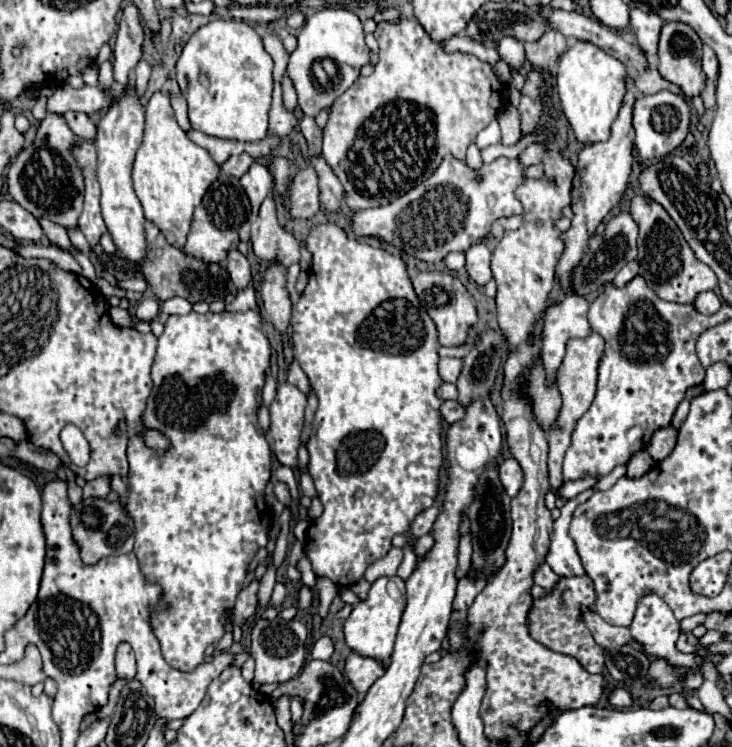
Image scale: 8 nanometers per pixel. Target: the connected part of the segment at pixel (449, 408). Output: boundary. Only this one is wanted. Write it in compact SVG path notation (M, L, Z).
M456 400L444 401L440 412L443 420L449 424L458 422L465 416L465 409Z

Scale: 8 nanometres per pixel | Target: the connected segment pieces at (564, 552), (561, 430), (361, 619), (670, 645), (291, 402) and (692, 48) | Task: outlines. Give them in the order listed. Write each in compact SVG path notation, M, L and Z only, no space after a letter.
M585 490L577 498L567 500L565 506L561 508L561 516L553 524L553 538L551 538L551 546L549 546L549 554L547 554L547 564L559 576L585 576L575 542L569 538L569 522L571 522L573 510L581 502L585 502L591 494L593 494L593 490Z
M589 334L585 338L569 338L569 348L565 358L557 370L557 386L563 396L563 410L557 420L557 428L549 432L549 482L551 488L559 488L563 484L561 466L563 456L567 452L567 444L571 444L571 428L575 428L579 416L587 412L595 398L595 384L597 384L597 366L599 366L599 352L603 352L603 338L599 334Z
M397 576L379 578L379 580L373 582L369 598L363 600L363 602L349 588L339 590L339 596L341 596L341 600L349 600L349 604L353 604L353 612L345 622L347 646L353 652L357 652L365 658L373 658L383 668L387 668L391 652L393 652L397 628L401 624L401 616L403 616L403 610L405 610L405 582Z
M643 596L643 600L639 600L637 612L635 612L635 618L633 618L629 630L631 630L633 640L639 642L645 648L647 654L651 654L653 658L663 658L675 668L687 670L685 676L681 678L685 694L695 694L701 688L701 684L705 680L703 672L701 672L699 664L695 662L693 654L683 654L683 652L677 650L675 644L677 644L677 638L679 638L679 620L675 620L671 608L667 608L667 604L663 600L659 600L659 596Z
M285 382L277 386L277 398L271 404L271 428L269 444L273 454L283 466L297 468L299 436L303 428L303 412L307 406L307 396L293 384Z
M665 22L663 32L661 32L661 40L659 40L659 74L667 82L679 86L681 94L687 100L699 96L705 88L705 74L701 70L701 56L703 56L701 46L703 44L701 44L697 32L693 28L687 28L687 24Z

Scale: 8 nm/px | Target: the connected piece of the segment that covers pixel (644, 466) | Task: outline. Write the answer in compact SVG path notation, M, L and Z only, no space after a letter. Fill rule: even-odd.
M643 450L637 454L637 458L631 458L627 462L627 476L629 478L641 478L643 474L647 474L651 468L655 466L655 462L649 458L649 454Z

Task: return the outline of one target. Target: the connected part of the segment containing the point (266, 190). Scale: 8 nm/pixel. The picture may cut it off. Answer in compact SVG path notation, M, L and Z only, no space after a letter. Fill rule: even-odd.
M255 162L243 176L241 176L241 184L251 200L250 218L256 217L259 212L261 202L271 194L271 172L267 172L267 166Z

